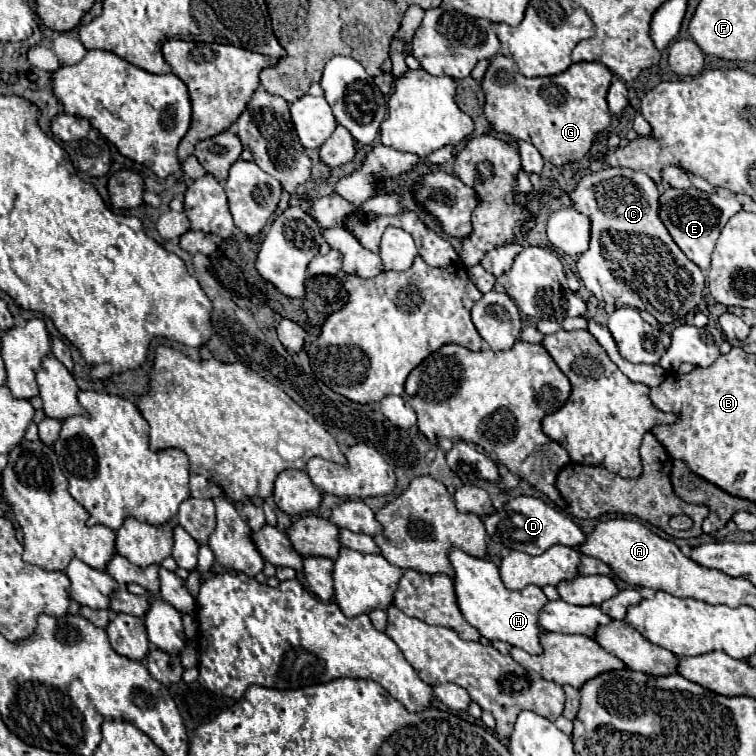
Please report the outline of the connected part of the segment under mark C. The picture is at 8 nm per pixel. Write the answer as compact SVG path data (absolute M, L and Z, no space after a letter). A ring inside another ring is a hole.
M605 168L599 172L585 174L571 192L563 192L553 178L531 174L533 190L529 194L519 194L519 204L529 204L533 198L541 196L569 196L571 206L591 218L591 244L589 250L577 260L577 276L585 284L585 288L601 302L605 302L611 308L619 306L633 306L637 310L647 310L653 314L663 326L675 320L683 320L703 298L703 286L705 278L701 268L693 264L679 248L673 244L673 238L669 236L665 224L661 224L659 212L659 190L657 184L643 172L629 170L629 168Z

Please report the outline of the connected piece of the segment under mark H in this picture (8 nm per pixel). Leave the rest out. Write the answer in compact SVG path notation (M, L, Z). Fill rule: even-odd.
M457 548L451 550L449 558L455 568L455 592L465 620L475 626L487 640L503 640L511 646L523 648L529 654L541 654L539 638L543 628L539 626L539 612L549 602L543 590L531 584L519 592L511 592L505 588L499 576L499 568L493 562L485 558L473 558Z

